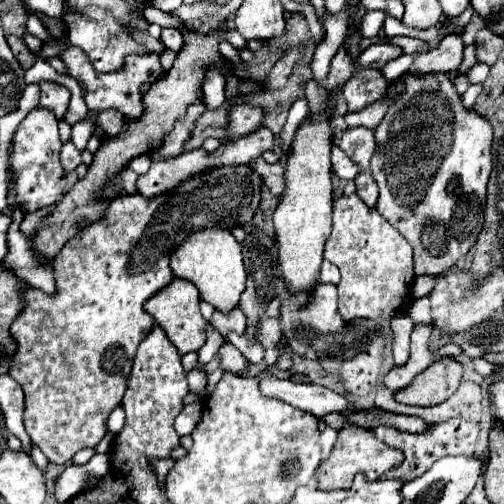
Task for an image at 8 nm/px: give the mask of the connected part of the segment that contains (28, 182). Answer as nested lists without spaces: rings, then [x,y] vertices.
[[[33,109],[13,137],[11,169],[17,173],[17,183],[15,189],[9,189],[7,201],[21,201],[25,213],[55,205],[65,191],[65,171],[61,169],[59,151],[61,141],[57,133],[57,117],[53,117],[47,109]]]

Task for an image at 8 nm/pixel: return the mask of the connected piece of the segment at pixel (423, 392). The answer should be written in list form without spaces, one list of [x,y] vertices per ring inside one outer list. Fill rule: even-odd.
[[[441,359],[419,373],[407,387],[397,391],[397,401],[407,405],[431,407],[449,399],[461,383],[463,367],[455,359]]]

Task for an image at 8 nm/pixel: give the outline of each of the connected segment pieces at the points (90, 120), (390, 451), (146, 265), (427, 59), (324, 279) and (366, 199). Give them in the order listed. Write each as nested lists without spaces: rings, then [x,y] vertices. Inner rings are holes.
[[[91,111],[85,121],[79,121],[77,125],[73,125],[73,137],[71,137],[71,141],[75,143],[75,147],[79,151],[85,151],[87,149],[87,141],[91,137],[95,125],[97,125],[97,113],[95,111]]]
[[[349,425],[349,427],[339,431],[339,437],[335,441],[333,451],[329,453],[327,459],[321,461],[315,477],[317,477],[319,489],[323,489],[323,491],[349,489],[349,485],[353,483],[353,477],[357,473],[365,473],[369,477],[369,481],[373,481],[373,479],[379,479],[385,471],[389,471],[401,463],[403,463],[403,453],[399,449],[385,445],[369,429],[363,429],[359,425]]]
[[[239,165],[193,177],[179,185],[179,189],[171,191],[177,195],[127,199],[127,203],[121,195],[109,205],[103,219],[85,227],[57,253],[53,295],[31,285],[21,289],[23,309],[9,327],[9,333],[17,343],[9,375],[25,393],[25,431],[51,463],[65,465],[79,449],[97,447],[97,443],[107,435],[107,419],[109,413],[121,405],[135,349],[153,329],[153,317],[145,313],[143,303],[173,279],[169,267],[171,251],[199,229],[215,225],[227,229],[233,225],[249,225],[261,199],[261,185],[261,179],[253,175],[251,167]]]
[[[445,35],[439,49],[423,53],[423,55],[419,55],[419,59],[415,59],[411,63],[407,75],[425,77],[431,73],[453,73],[455,69],[459,69],[461,61],[463,61],[463,47],[465,45],[463,45],[461,37]]]
[[[323,261],[321,273],[319,273],[319,279],[317,281],[319,283],[333,283],[333,285],[337,285],[337,281],[339,281],[339,269],[333,263]]]
[[[363,171],[357,179],[357,195],[361,197],[361,201],[369,207],[375,207],[377,203],[377,197],[379,197],[379,189],[377,189],[377,183],[373,179],[373,175],[369,171]]]

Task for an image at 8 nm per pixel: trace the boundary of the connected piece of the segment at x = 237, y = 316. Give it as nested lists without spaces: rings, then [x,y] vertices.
[[[235,307],[235,309],[231,309],[229,313],[215,311],[213,317],[211,317],[211,323],[215,325],[215,329],[221,331],[223,337],[227,337],[227,333],[231,333],[231,331],[235,331],[235,333],[239,333],[239,335],[245,333],[245,323],[247,323],[247,319],[245,319],[245,313],[243,313],[239,307]]]

